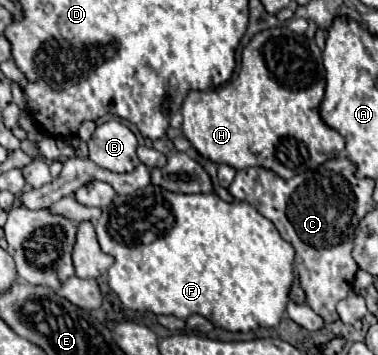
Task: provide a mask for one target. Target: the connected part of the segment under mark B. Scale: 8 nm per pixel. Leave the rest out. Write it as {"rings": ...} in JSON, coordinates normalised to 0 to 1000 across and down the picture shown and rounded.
{"rings":[[[310,341],[262,352],[235,392],[235,448],[272,476],[304,487],[341,487],[368,465],[362,448],[362,386],[352,369]]]}

